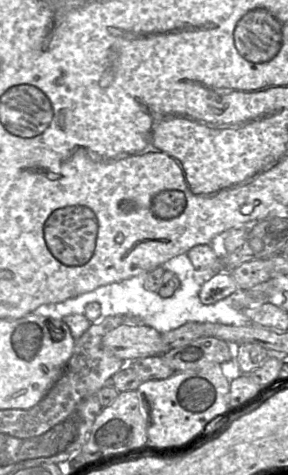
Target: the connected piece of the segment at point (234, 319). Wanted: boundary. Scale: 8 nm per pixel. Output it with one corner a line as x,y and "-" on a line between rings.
221,233
214,237
210,243
217,256
216,263
211,268
196,270
187,253
176,256
161,266
165,271
176,274
180,281
180,287
168,298
162,298
158,292
145,290
144,281
147,274
140,274
120,282
100,286
91,292
69,298
60,303
41,305
33,313
46,318
62,320
71,314
84,314
88,303
97,302
101,307
102,317
114,315
132,316
144,325
154,328
160,334
177,329
188,322
219,323
231,326
251,325
253,322
244,314
243,310
248,307
256,307
263,303
255,303
255,300
249,296
249,291
238,288
233,294
212,305
203,304
199,298
202,285
219,273
219,258
223,258
229,254
224,245
224,237
225,234

